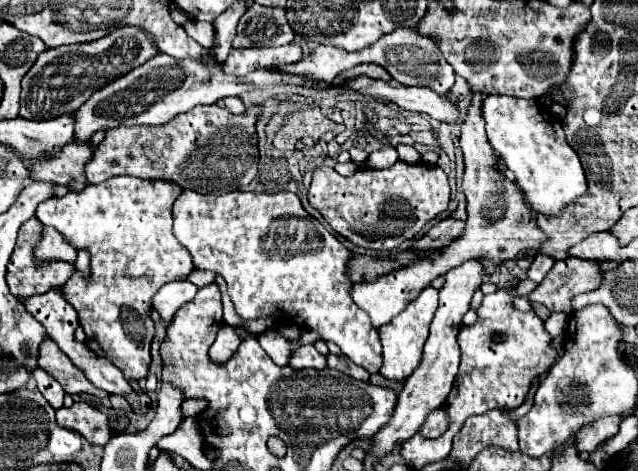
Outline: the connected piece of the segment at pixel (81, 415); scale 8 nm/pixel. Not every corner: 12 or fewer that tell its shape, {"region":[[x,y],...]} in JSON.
{"region":[[87,402],[55,412],[59,426],[105,446],[111,438],[107,416]]}

